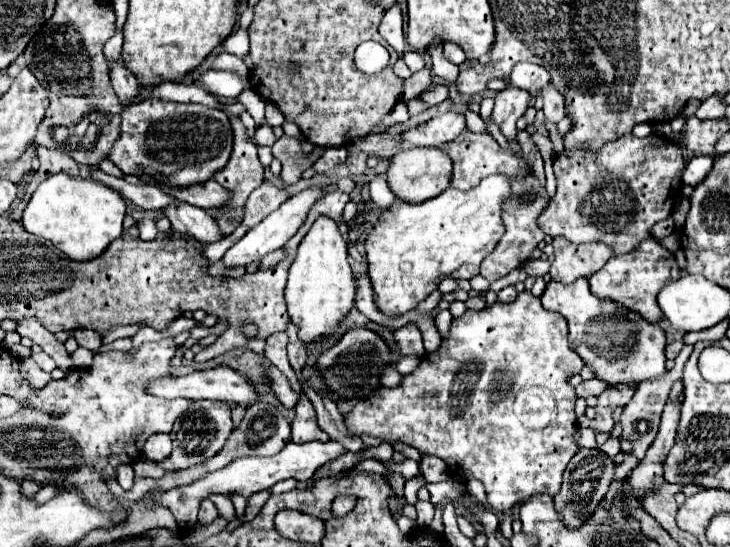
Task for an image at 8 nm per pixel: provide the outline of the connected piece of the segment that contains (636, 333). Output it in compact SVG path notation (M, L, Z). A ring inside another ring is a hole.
M580 277L572 285L550 281L542 293L542 305L548 311L560 313L570 331L570 347L582 357L584 363L592 365L596 379L616 385L620 381L640 383L644 379L660 377L666 373L666 337L658 323L644 321L636 311L612 303L610 299L598 299L590 293L588 279Z

